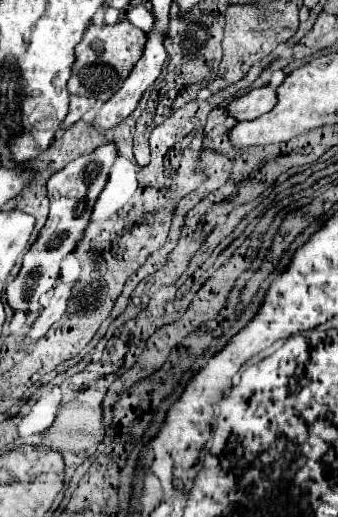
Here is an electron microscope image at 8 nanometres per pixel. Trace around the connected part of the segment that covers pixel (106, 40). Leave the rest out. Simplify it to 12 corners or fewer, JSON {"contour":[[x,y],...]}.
{"contour":[[129,20],[89,26],[69,94],[107,102],[141,58]]}

